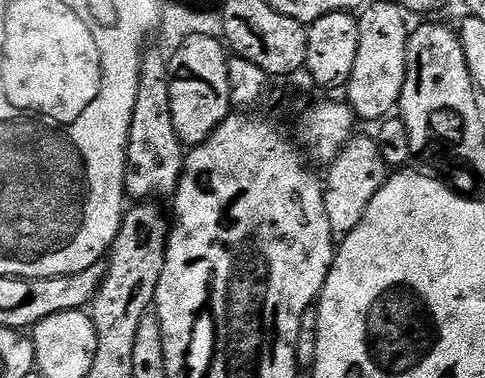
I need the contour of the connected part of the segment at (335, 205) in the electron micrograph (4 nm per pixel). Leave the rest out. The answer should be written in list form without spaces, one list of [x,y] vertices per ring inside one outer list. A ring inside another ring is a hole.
[[[353,136],[338,152],[338,156],[327,167],[328,178],[324,182],[326,216],[330,216],[330,232],[333,238],[343,240],[358,228],[370,200],[384,187],[390,177],[390,168],[378,152],[375,137],[360,138]]]

